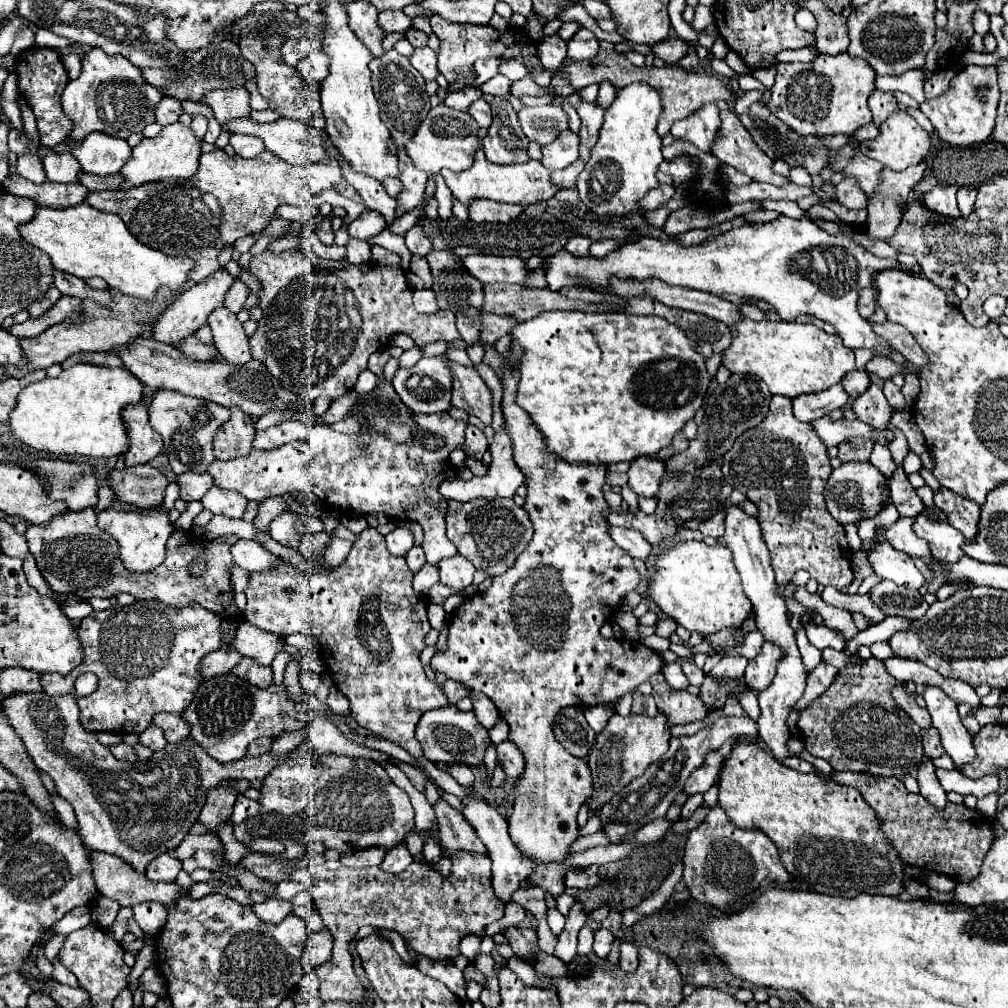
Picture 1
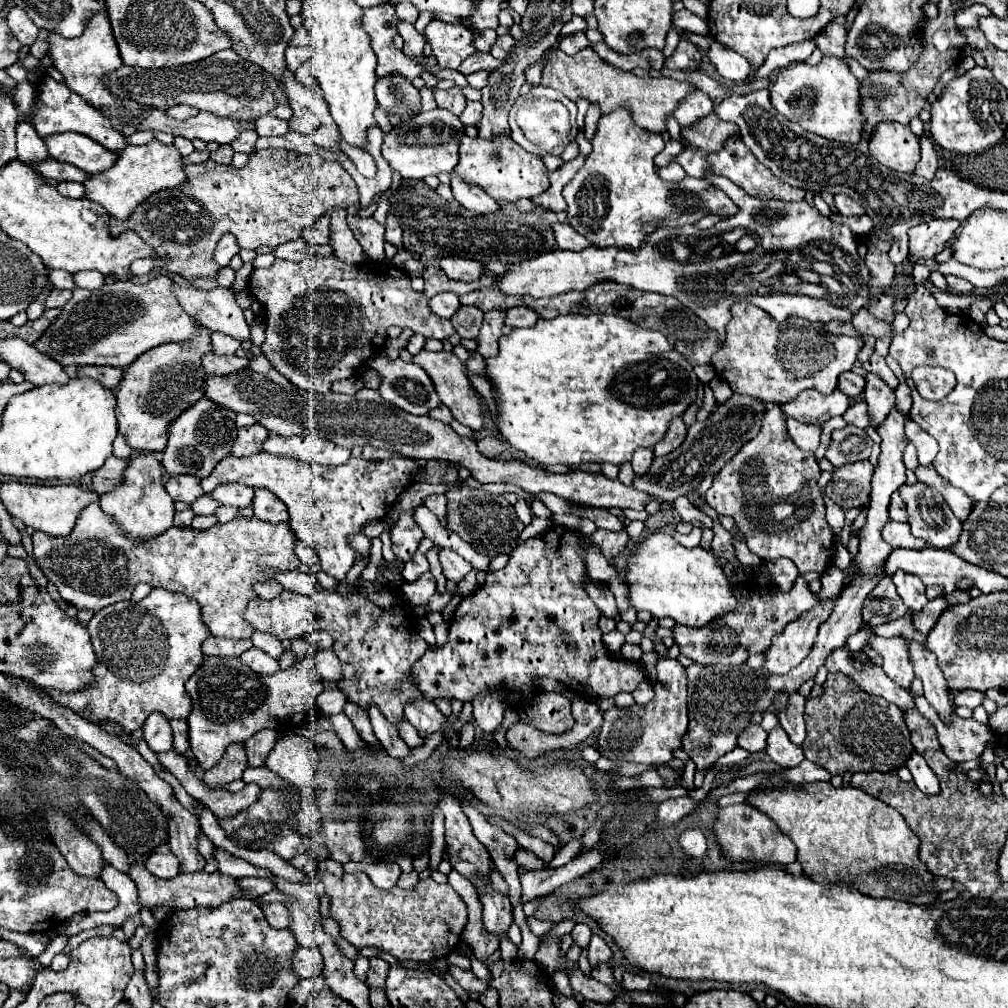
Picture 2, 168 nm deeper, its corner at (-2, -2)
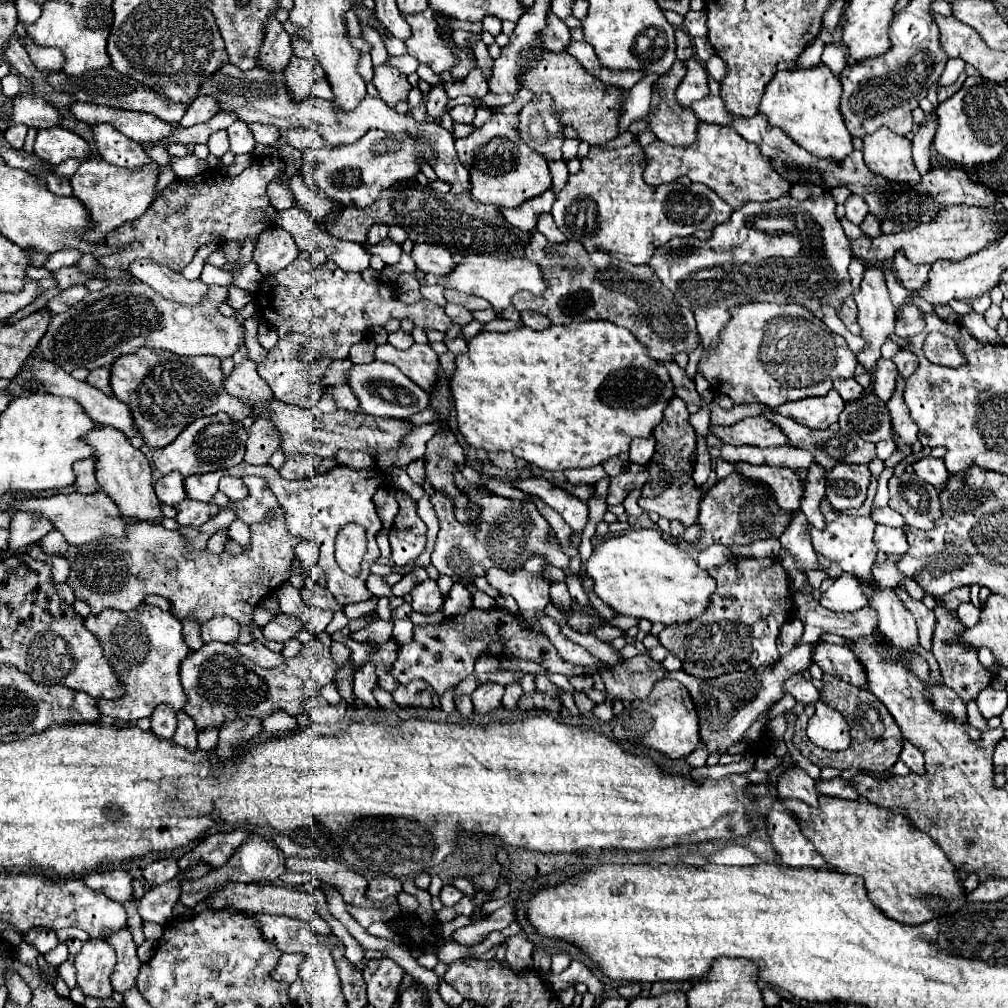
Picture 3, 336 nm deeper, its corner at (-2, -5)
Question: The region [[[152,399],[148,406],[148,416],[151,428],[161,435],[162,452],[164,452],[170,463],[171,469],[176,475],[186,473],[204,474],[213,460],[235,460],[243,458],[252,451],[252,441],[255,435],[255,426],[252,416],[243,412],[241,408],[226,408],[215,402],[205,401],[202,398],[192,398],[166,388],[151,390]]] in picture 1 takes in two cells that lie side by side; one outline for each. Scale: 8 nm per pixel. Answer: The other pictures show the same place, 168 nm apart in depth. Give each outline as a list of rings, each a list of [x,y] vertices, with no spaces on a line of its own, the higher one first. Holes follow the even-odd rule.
[[[158,388],[151,390],[152,399],[148,406],[148,416],[151,428],[161,435],[162,438],[162,452],[164,452],[170,463],[171,469],[176,475],[186,473],[204,474],[207,472],[209,464],[215,460],[212,443],[214,436],[219,429],[219,426],[230,418],[230,409],[225,406],[220,406],[215,402],[205,401],[202,398],[192,398],[177,392],[177,390],[170,390],[166,388]]]
[[[231,407],[229,420],[219,426],[214,436],[212,448],[215,458],[228,461],[249,455],[255,431],[252,416],[241,408]]]

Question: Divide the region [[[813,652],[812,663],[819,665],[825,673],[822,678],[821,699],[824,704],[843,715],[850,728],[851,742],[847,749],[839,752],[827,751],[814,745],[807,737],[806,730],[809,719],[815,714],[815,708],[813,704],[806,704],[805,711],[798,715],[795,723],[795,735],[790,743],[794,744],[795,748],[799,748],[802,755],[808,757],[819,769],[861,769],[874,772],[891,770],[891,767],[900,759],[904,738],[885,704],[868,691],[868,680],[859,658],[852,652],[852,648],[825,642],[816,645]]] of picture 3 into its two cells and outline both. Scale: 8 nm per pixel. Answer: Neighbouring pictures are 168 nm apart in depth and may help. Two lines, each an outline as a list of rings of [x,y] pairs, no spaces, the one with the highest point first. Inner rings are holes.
[[[821,642],[813,652],[812,663],[819,665],[823,673],[838,677],[857,689],[868,690],[864,667],[852,648]]]
[[[825,674],[822,682],[823,689],[820,691],[820,696],[824,704],[839,711],[849,725],[851,737],[849,747],[839,752],[833,752],[821,749],[811,742],[807,737],[806,730],[809,719],[815,714],[813,704],[806,704],[804,706],[805,711],[798,715],[795,723],[795,735],[790,743],[794,744],[795,748],[799,748],[802,755],[808,757],[819,769],[861,769],[874,772],[891,770],[891,767],[900,759],[904,738],[885,704],[868,690],[857,689],[857,687],[838,679],[838,677]]]

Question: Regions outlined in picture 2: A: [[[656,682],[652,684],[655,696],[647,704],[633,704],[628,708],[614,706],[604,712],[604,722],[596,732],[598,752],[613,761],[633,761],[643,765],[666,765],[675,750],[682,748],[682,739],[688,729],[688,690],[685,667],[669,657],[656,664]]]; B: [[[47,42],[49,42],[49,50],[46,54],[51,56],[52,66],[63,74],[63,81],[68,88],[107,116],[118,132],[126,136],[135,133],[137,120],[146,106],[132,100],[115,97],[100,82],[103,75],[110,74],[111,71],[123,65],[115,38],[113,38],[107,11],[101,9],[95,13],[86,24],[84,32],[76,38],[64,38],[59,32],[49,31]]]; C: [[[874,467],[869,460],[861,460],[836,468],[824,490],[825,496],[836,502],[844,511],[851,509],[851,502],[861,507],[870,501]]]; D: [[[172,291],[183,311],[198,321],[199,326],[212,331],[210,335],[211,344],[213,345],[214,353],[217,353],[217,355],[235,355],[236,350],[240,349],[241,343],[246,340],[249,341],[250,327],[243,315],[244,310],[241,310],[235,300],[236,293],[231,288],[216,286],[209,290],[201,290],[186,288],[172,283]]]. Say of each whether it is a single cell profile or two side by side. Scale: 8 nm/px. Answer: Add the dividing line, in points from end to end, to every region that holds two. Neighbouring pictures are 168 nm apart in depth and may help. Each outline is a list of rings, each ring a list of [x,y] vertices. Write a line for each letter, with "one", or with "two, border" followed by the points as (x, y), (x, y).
A: one
B: one
C: one
D: two, border (212, 331), (230, 335), (240, 343)

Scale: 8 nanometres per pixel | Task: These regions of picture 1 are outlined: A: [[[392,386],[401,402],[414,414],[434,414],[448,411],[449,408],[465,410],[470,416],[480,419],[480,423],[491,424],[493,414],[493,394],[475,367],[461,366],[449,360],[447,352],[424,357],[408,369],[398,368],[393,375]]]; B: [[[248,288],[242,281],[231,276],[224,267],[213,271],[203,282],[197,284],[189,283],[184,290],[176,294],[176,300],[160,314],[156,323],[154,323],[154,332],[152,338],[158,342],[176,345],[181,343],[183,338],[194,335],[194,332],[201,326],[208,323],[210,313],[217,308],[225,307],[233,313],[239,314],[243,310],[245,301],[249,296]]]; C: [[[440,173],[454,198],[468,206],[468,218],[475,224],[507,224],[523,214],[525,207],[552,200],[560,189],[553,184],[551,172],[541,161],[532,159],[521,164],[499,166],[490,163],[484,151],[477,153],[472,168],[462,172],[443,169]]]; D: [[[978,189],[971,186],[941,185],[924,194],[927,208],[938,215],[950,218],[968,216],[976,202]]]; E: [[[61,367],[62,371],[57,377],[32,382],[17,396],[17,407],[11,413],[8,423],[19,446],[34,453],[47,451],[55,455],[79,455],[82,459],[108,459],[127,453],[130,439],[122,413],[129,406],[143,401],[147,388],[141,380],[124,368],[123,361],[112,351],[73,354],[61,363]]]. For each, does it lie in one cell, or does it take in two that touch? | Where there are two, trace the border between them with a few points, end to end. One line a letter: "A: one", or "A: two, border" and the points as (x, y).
A: two, border (450, 362), (449, 366), (452, 371), (450, 403), (452, 406)
B: two, border (236, 279), (224, 294), (224, 306)
C: two, border (468, 207), (476, 199), (520, 203), (524, 207)
D: two, border (958, 187), (956, 200), (961, 214)
E: two, border (123, 367), (98, 365), (92, 362), (76, 362), (62, 369)

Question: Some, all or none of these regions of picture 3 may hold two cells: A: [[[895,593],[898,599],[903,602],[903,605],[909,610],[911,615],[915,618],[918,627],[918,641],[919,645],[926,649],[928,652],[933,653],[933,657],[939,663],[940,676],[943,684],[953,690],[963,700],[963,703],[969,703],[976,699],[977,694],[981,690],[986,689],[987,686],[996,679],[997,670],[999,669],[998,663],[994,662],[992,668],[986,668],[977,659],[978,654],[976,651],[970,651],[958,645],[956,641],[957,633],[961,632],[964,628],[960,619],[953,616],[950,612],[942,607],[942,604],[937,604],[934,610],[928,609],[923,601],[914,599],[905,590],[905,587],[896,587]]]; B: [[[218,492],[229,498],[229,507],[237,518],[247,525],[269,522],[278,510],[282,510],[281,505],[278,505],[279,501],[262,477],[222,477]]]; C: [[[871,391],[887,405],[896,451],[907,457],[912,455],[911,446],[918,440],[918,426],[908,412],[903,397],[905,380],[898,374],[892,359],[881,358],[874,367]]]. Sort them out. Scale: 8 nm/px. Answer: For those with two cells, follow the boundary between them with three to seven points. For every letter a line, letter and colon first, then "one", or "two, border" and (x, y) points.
A: two, border (934, 610), (935, 626), (931, 635), (930, 650)
B: two, border (242, 478), (241, 480), (247, 487), (247, 494), (237, 501), (230, 502)
C: two, border (898, 374), (895, 377), (894, 390), (887, 403)

